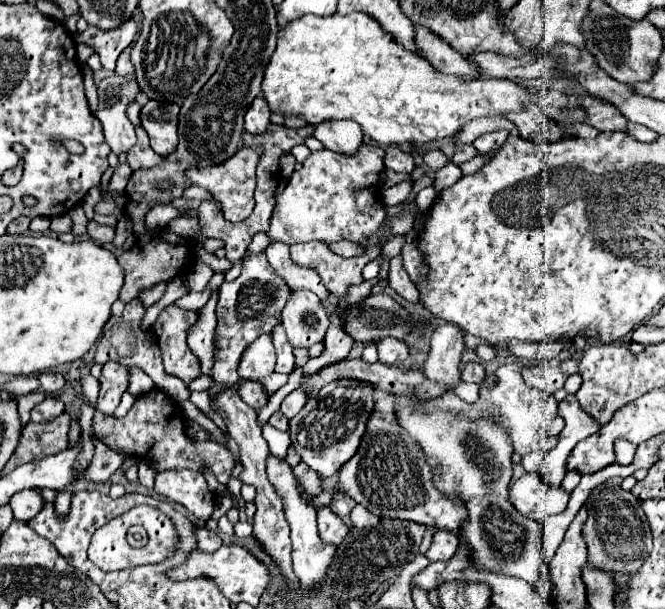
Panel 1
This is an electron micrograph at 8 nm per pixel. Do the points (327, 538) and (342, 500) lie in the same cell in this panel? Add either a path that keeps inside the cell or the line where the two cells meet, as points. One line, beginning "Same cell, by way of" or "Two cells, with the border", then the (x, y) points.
Two cells, with the border (329, 507), (349, 528)

